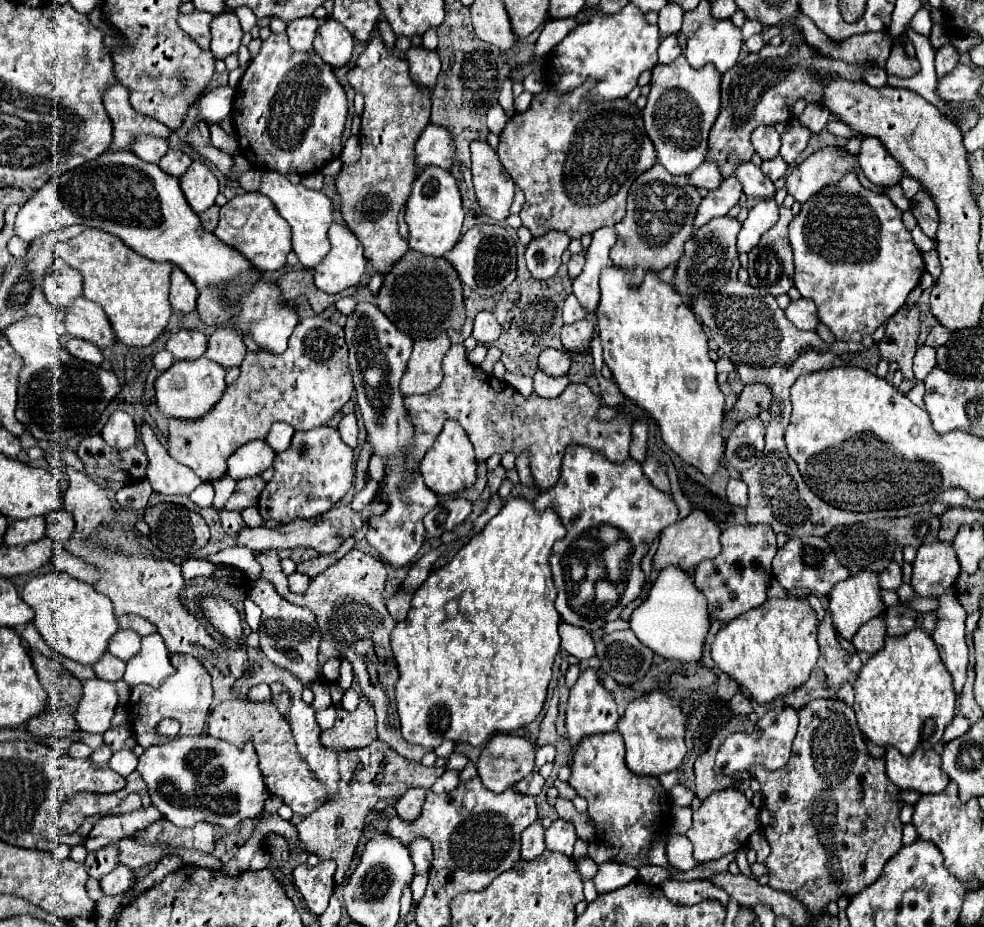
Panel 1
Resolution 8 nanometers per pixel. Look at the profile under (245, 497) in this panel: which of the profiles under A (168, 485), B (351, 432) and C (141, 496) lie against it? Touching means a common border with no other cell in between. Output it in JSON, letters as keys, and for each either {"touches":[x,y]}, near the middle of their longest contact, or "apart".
{"A":"apart","B":"apart","C":"apart"}

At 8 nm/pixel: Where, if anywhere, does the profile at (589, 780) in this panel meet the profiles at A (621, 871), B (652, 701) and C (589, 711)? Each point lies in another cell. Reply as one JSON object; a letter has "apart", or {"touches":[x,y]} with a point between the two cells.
{"A":{"touches":[625,863]},"B":{"touches":[625,761]},"C":{"touches":[591,735]}}

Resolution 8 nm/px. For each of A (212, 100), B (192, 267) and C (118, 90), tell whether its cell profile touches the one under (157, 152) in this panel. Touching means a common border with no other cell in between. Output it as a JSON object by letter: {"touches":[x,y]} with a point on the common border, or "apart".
{"A":"apart","B":{"touches":[140,158]},"C":{"touches":[147,135]}}

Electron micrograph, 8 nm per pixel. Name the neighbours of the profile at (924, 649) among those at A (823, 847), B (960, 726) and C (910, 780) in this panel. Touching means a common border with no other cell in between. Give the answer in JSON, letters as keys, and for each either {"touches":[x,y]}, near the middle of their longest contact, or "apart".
{"A":{"touches":[857,724]},"B":{"touches":[946,726]},"C":{"touches":[912,752]}}

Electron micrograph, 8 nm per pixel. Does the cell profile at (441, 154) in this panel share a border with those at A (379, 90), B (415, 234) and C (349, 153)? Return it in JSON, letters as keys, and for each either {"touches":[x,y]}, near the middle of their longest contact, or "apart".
{"A":{"touches":[414,148]},"B":{"touches":[435,166]},"C":"apart"}

